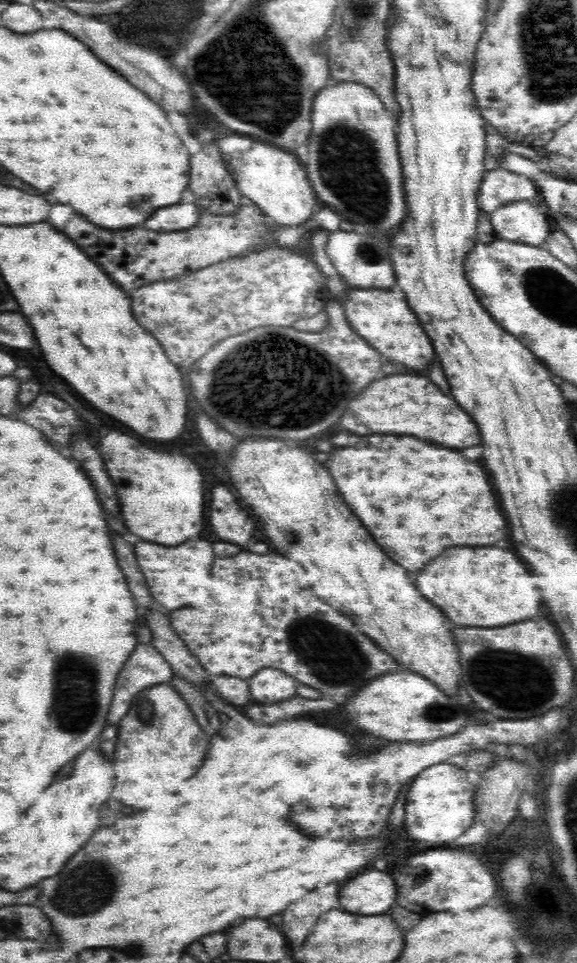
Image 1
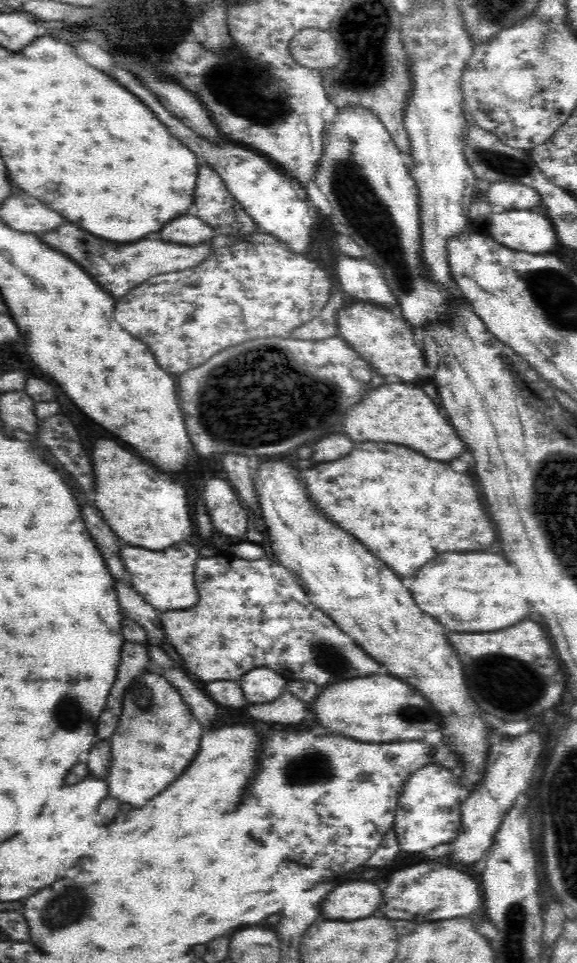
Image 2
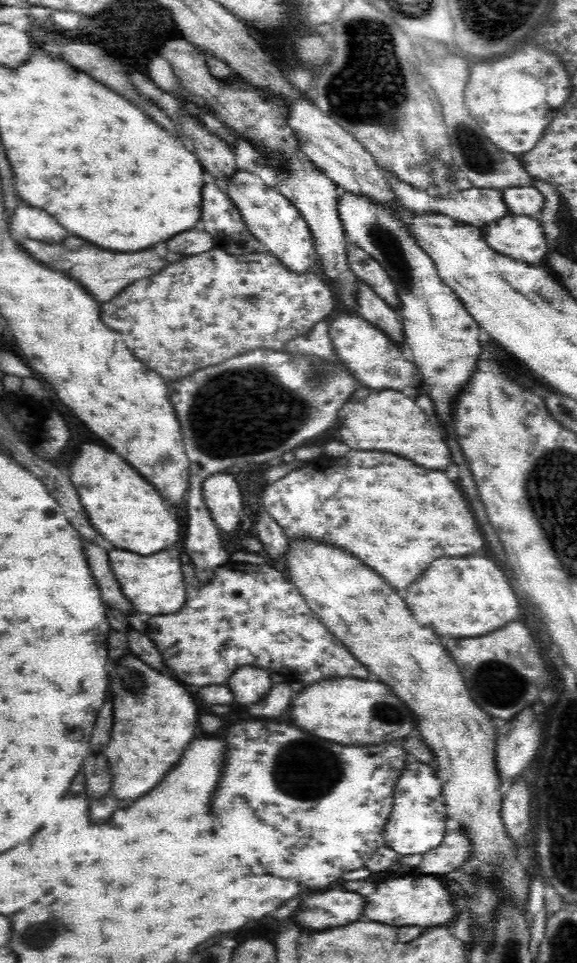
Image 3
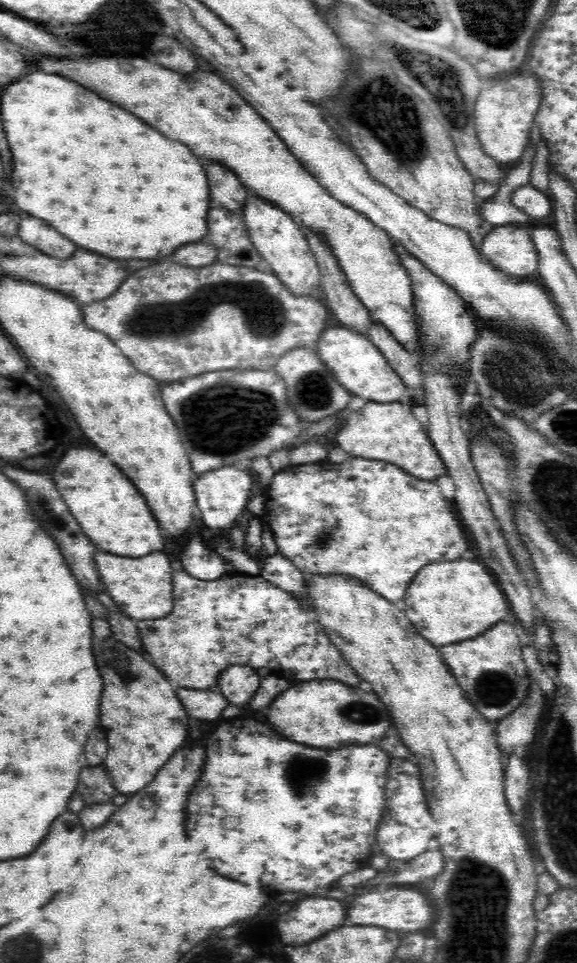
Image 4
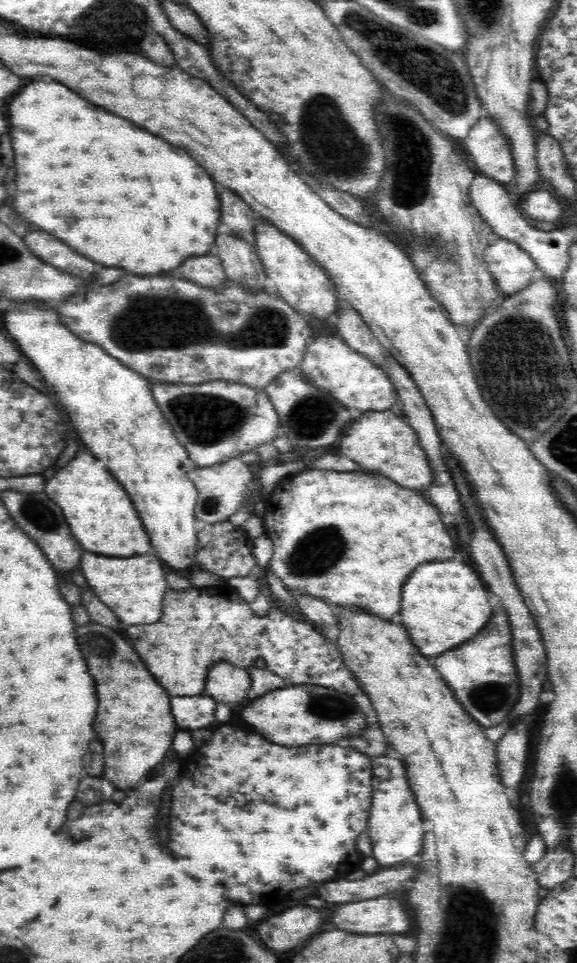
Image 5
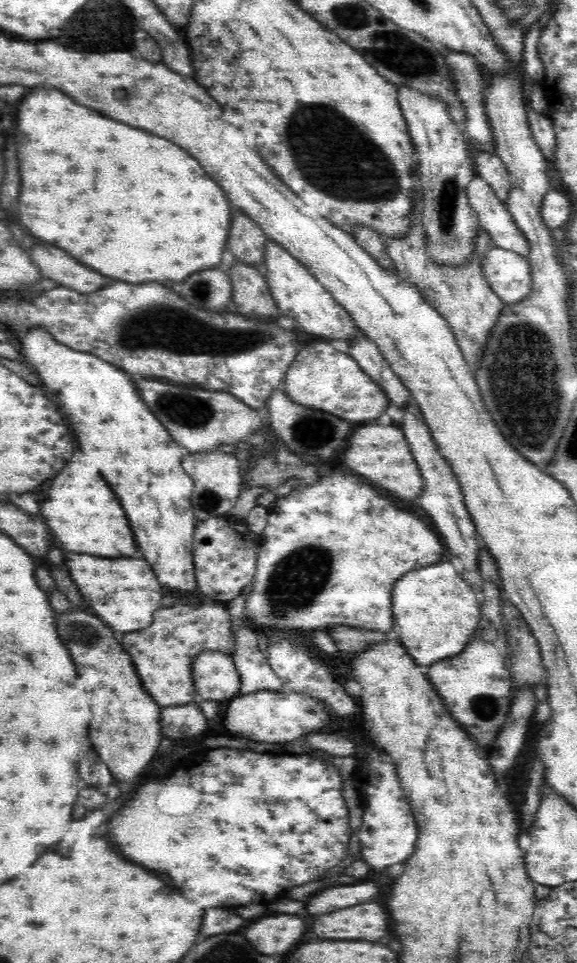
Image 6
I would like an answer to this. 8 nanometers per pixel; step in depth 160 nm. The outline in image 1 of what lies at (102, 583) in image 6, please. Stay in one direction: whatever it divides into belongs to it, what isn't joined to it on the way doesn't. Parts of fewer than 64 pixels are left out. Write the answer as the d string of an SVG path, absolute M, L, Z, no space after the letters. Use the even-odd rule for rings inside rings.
M186 540L180 546L162 546L154 542L136 544L136 560L142 568L152 597L163 611L171 612L190 604L204 604L210 588L210 568L214 562L212 542L208 540Z

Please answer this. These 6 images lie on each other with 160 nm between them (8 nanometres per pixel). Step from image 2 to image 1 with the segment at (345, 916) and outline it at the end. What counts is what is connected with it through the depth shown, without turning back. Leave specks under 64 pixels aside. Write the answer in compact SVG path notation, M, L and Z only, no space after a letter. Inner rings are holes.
M370 870L348 882L340 892L342 908L354 914L382 914L396 902L396 880L390 872Z

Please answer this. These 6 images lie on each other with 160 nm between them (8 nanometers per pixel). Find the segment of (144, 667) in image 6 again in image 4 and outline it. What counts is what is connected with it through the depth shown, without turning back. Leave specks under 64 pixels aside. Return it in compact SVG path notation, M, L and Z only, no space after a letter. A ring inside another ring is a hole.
M182 569L182 572L176 572L173 576L174 580L174 610L168 615L163 617L158 617L157 619L146 619L137 621L138 633L140 633L140 639L142 639L142 646L144 654L147 656L147 659L158 669L162 671L162 674L166 678L170 678L170 682L174 684L174 687L182 687L187 689L196 689L196 690L215 690L216 684L218 684L218 678L220 674L232 665L246 665L252 667L253 669L257 668L271 668L273 674L277 677L288 680L291 684L298 684L303 681L313 681L313 680L322 680L324 678L332 678L332 680L340 680L344 684L350 684L350 686L358 686L360 684L360 676L356 674L354 668L350 668L350 664L342 658L340 650L332 644L331 640L328 640L328 636L324 632L322 625L317 621L316 611L306 610L302 606L302 603L299 602L295 596L292 596L292 593L288 593L278 585L270 583L270 581L264 580L262 575L251 576L242 571L236 571L235 573L224 573L221 577L218 577L216 580L200 580Z

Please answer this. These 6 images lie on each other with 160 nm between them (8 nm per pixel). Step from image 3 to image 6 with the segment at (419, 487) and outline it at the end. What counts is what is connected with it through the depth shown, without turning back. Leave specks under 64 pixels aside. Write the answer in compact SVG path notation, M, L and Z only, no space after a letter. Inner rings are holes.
M329 472L329 475L320 478L313 486L302 487L301 490L292 492L285 499L282 499L276 506L268 507L269 515L268 524L264 529L266 542L260 550L260 554L256 556L256 578L254 579L254 592L252 596L248 596L248 610L250 610L250 618L254 620L254 624L262 630L298 630L298 632L310 632L310 630L326 630L330 628L336 630L338 626L359 627L376 632L390 632L392 624L394 624L394 615L391 610L391 594L394 584L410 570L434 564L438 562L442 556L447 555L447 549L444 549L441 537L438 532L432 531L426 523L424 523L414 512L410 510L402 510L398 508L390 497L384 497L378 489L372 487L370 483L362 480L362 477L347 475L342 472Z

